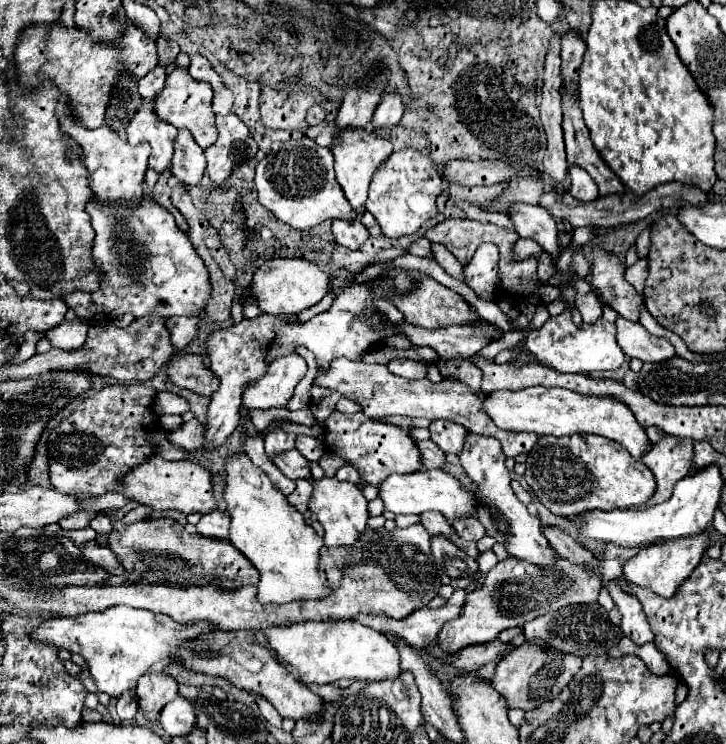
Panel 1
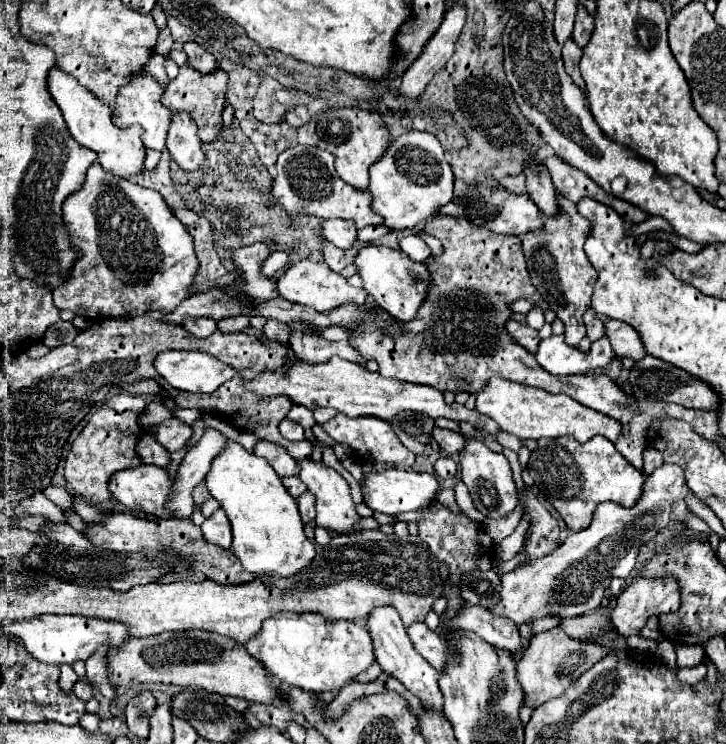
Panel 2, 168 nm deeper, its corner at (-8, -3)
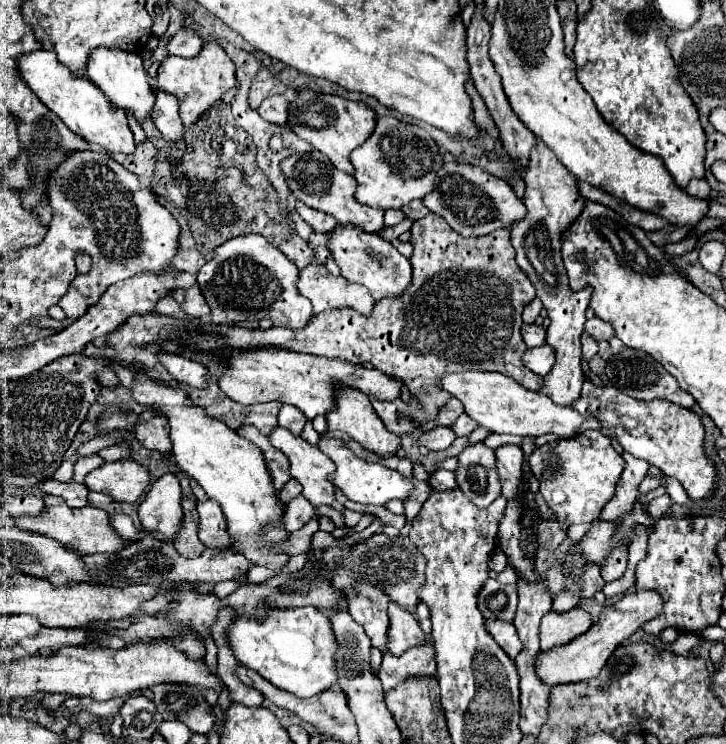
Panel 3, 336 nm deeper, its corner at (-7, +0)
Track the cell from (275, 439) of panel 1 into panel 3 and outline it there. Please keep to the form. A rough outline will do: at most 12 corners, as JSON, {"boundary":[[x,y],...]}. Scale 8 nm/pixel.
{"boundary":[[281,407],[279,425],[301,433],[307,417],[297,407]]}

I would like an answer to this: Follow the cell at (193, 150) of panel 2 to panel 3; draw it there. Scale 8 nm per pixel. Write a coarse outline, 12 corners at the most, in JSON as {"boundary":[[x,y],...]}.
{"boundary":[[155,89],[151,119],[165,141],[183,135],[175,95]]}

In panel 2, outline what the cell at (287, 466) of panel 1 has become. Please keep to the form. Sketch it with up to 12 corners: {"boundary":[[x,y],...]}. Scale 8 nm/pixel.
{"boundary":[[262,440],[254,454],[278,476],[298,476],[298,460],[282,446]]}

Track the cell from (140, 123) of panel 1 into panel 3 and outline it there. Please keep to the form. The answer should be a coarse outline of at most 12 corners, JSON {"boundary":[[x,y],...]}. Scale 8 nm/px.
{"boundary":[[97,47],[87,77],[145,119],[155,103],[137,53]]}

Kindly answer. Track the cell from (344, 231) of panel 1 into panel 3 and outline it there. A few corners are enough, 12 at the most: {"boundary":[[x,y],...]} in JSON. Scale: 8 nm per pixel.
{"boundary":[[295,201],[295,211],[315,233],[331,233],[337,221],[331,215]]}

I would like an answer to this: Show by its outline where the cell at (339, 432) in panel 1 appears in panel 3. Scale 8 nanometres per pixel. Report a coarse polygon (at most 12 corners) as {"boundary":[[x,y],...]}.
{"boundary":[[335,387],[329,431],[391,457],[401,439],[383,427],[365,393]]}

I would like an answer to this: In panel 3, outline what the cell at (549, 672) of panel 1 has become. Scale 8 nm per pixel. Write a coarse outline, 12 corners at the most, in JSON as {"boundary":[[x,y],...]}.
{"boundary":[[581,607],[549,611],[539,627],[541,649],[567,645],[593,625]]}

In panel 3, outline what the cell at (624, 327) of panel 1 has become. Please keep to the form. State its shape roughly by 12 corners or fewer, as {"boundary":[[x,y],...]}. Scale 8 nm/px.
{"boundary":[[599,317],[585,323],[585,333],[595,341],[609,341],[615,333]]}

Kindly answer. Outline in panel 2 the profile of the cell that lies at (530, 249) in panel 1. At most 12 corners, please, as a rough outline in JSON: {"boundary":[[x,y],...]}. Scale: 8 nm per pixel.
{"boundary":[[560,196],[566,222],[522,236],[532,282],[566,324],[586,336],[596,270],[584,252],[590,222]]}

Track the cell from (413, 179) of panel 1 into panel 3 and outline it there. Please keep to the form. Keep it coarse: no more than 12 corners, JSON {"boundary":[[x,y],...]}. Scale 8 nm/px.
{"boundary":[[389,115],[349,157],[355,199],[401,209],[431,193],[441,149]]}

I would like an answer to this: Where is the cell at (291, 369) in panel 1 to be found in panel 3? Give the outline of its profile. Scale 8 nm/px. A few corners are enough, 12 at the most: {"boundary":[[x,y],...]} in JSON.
{"boundary":[[265,237],[215,247],[197,273],[215,325],[305,327],[299,269]]}

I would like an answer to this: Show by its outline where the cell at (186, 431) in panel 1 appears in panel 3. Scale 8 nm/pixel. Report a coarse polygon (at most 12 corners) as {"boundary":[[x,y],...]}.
{"boundary":[[167,419],[135,423],[133,435],[147,449],[171,451]]}

